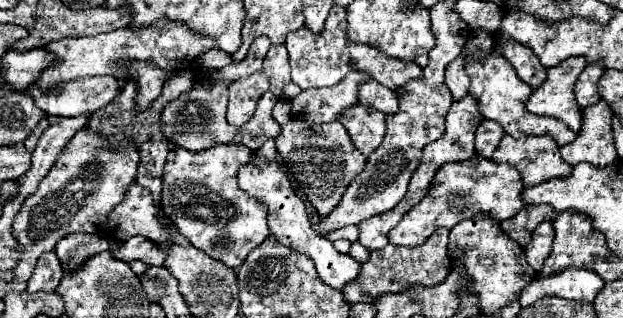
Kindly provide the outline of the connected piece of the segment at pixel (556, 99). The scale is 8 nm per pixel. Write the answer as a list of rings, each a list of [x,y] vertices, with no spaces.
[[[569,57],[557,67],[549,69],[543,87],[537,87],[527,101],[527,111],[535,115],[549,115],[565,121],[571,129],[581,129],[581,109],[575,101],[573,85],[585,69],[583,57]]]

